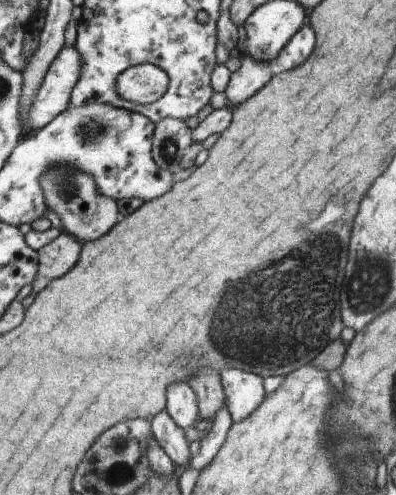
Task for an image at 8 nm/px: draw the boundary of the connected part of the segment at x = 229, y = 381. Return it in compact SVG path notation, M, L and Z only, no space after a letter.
M229 368L221 377L233 424L246 420L268 395L265 378L259 374Z

